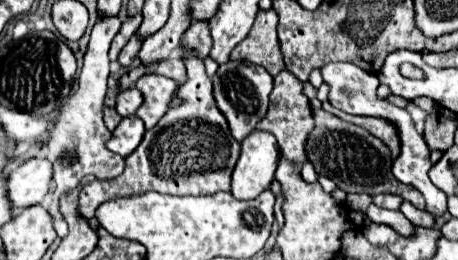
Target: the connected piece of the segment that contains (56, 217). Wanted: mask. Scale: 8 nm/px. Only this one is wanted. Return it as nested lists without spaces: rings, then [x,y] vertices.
[[[119,18],[97,20],[97,24],[91,30],[89,46],[87,46],[87,52],[83,58],[83,68],[81,68],[79,80],[77,80],[77,90],[73,94],[69,94],[65,104],[55,114],[53,126],[47,130],[47,136],[41,138],[41,148],[45,152],[45,158],[53,164],[53,174],[55,174],[55,184],[57,184],[53,202],[47,210],[53,218],[53,226],[55,226],[55,232],[59,238],[63,238],[63,230],[65,230],[65,220],[57,208],[57,200],[59,200],[61,192],[69,192],[69,188],[75,188],[81,182],[81,178],[89,176],[89,174],[93,174],[101,180],[117,178],[125,166],[125,160],[121,156],[117,156],[105,148],[111,132],[103,124],[103,100],[105,100],[107,78],[109,78],[107,52],[109,52],[111,40],[119,32],[119,28],[121,28]]]

